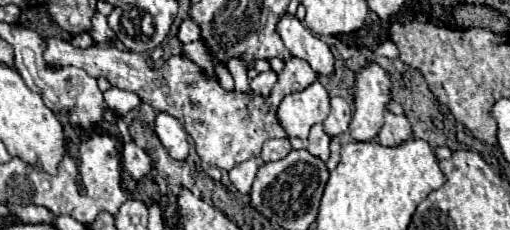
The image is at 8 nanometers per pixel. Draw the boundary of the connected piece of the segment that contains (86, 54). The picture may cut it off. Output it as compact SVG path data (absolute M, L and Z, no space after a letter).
M58 38L46 40L44 62L50 68L60 68L60 66L84 68L92 78L102 76L112 86L138 94L154 110L166 112L182 120L186 132L196 142L196 152L202 158L202 162L210 166L218 166L222 170L232 170L236 164L246 162L248 158L260 156L264 142L272 138L286 138L286 132L276 118L276 110L282 98L292 92L300 92L308 88L318 78L318 74L310 68L306 60L290 58L284 70L280 72L278 82L274 84L270 96L264 98L256 94L254 90L248 90L248 92L224 90L216 78L208 80L206 72L184 54L170 56L164 62L164 66L156 70L156 68L150 68L148 62L140 54L130 50L118 50L116 46L110 46L110 48L90 46L82 50Z

